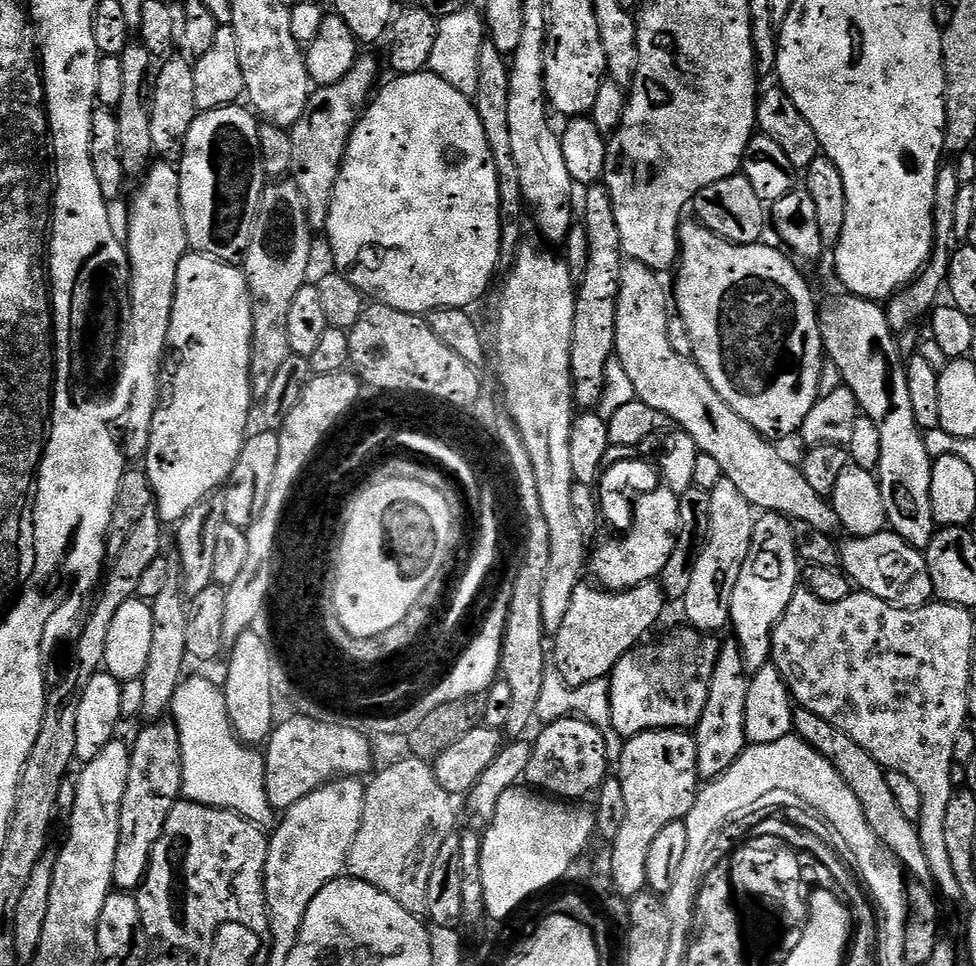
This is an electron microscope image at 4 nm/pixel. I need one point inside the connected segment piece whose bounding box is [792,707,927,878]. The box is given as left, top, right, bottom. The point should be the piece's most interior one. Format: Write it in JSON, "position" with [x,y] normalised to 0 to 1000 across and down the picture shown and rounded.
{"position":[884,802]}

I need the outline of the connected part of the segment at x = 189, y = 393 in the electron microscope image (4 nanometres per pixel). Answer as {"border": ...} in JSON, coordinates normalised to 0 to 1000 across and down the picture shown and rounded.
{"border":[[[196,259],[189,262],[186,271],[182,271],[174,343],[180,360],[184,360],[184,385],[180,385],[176,418],[172,418],[168,427],[157,429],[152,465],[145,473],[145,484],[152,490],[156,504],[158,529],[169,543],[183,543],[203,520],[228,506],[250,464],[255,446],[254,430],[260,417],[256,395],[259,314],[249,276]]]}

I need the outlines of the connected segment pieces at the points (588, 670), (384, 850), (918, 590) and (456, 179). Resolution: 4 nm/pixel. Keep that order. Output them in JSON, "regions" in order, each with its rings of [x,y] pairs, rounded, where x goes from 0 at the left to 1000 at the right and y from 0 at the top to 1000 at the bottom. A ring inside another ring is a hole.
{"regions":[[[[663,600],[639,613],[625,613],[607,602],[593,605],[584,619],[584,631],[580,631],[580,641],[568,655],[570,668],[564,671],[572,698],[582,712],[592,712],[626,701],[631,686],[647,671],[657,666],[665,657],[663,654],[675,644],[680,625],[680,610],[672,600]]],[[[429,785],[406,787],[393,795],[373,818],[373,837],[367,863],[357,882],[355,903],[390,919],[417,944],[433,949],[439,942],[441,901],[453,880],[453,872],[464,864],[467,853],[465,826],[445,805],[442,790]]],[[[914,549],[869,557],[859,567],[859,584],[866,596],[878,610],[895,615],[909,625],[919,625],[923,629],[943,629],[956,620],[955,599],[948,572],[933,567]],[[885,580],[893,580],[885,584]]],[[[442,72],[433,75],[425,75],[419,79],[406,79],[402,84],[390,90],[388,94],[380,100],[379,107],[373,113],[368,126],[365,128],[365,134],[361,137],[361,142],[357,145],[357,154],[352,160],[352,170],[348,174],[346,180],[346,188],[342,193],[342,201],[338,205],[338,213],[336,214],[336,230],[334,233],[334,241],[336,240],[336,253],[340,256],[340,269],[344,272],[343,281],[351,286],[353,290],[359,291],[364,298],[368,298],[373,303],[374,307],[384,308],[388,314],[400,317],[404,321],[412,321],[413,323],[425,323],[427,325],[438,325],[447,322],[448,319],[473,319],[478,320],[480,315],[484,315],[500,297],[504,294],[504,285],[509,284],[511,278],[511,246],[512,246],[512,230],[511,230],[511,184],[510,176],[507,174],[507,166],[503,159],[502,148],[498,145],[498,137],[495,134],[493,122],[491,122],[490,114],[487,107],[483,102],[480,104],[467,91],[468,88],[462,82],[452,78],[447,78]]]]}

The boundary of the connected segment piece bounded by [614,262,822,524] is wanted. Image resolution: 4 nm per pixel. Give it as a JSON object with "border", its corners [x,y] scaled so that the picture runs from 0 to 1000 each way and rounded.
{"border":[[[639,271],[635,274],[635,303],[631,310],[631,362],[629,369],[635,373],[641,383],[641,388],[649,396],[652,405],[651,413],[662,416],[662,420],[670,420],[674,424],[683,427],[688,438],[698,443],[707,453],[711,453],[714,465],[722,473],[725,472],[739,484],[743,494],[749,495],[760,507],[764,520],[770,522],[772,527],[786,528],[789,530],[802,531],[803,526],[811,526],[809,534],[813,539],[825,542],[836,542],[836,533],[840,530],[842,514],[826,499],[823,488],[816,484],[807,476],[802,476],[795,469],[794,459],[788,458],[765,439],[756,428],[751,427],[747,418],[727,400],[723,387],[708,372],[699,370],[693,365],[689,352],[684,349],[684,319],[686,323],[686,306],[680,303],[676,295],[677,287],[661,273],[651,271]]]}

